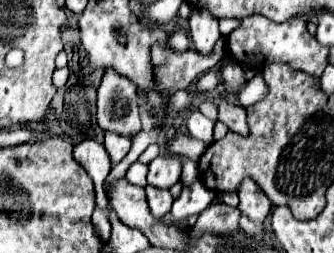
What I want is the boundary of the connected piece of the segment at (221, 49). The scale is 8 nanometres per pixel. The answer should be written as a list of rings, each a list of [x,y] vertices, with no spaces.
[[[223,36],[217,41],[209,59],[197,55],[193,49],[173,53],[169,51],[169,45],[157,43],[157,47],[153,47],[153,63],[157,63],[157,79],[161,79],[161,87],[165,87],[165,105],[169,103],[171,93],[187,89],[199,73],[205,73],[217,64],[226,50],[227,40]]]

